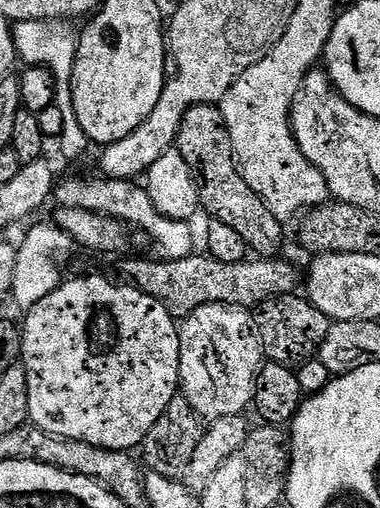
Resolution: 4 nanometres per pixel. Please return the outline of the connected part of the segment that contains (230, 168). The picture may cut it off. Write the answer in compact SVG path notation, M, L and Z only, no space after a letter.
M182 121L175 148L199 180L200 210L206 211L210 220L223 222L235 229L250 252L261 257L280 256L282 220L271 213L269 206L241 176L233 157L233 148L229 146L228 135L216 134L211 129L207 131L207 127L203 129L201 121Z

